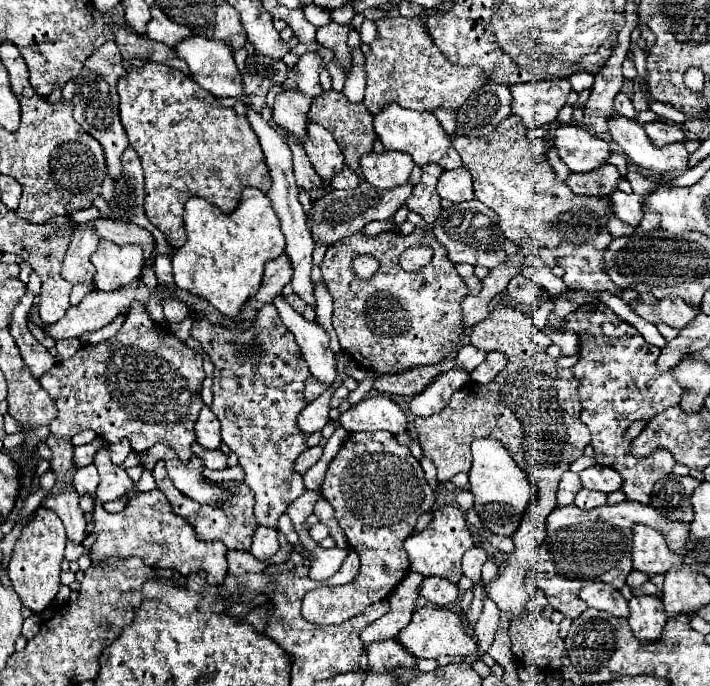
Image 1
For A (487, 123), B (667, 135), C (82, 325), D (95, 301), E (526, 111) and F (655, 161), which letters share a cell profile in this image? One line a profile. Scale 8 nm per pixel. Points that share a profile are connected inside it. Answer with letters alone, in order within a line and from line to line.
A
B
C D
E
F

